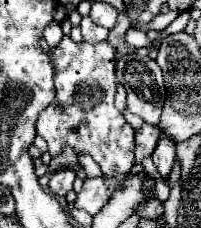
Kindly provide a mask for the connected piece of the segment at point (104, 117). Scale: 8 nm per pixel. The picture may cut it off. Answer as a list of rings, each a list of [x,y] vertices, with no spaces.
[[[64,36],[58,46],[50,50],[50,60],[54,64],[54,82],[56,82],[56,98],[42,110],[38,116],[36,132],[48,142],[48,152],[52,156],[60,154],[62,146],[68,144],[76,152],[88,152],[102,168],[104,178],[122,178],[134,166],[134,128],[126,122],[126,118],[116,110],[114,96],[116,96],[116,74],[114,74],[114,60],[116,48],[110,42],[76,44],[70,36]]]

